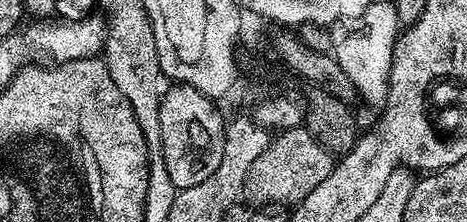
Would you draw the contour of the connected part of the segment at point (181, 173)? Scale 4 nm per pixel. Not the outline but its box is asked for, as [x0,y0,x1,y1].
[160,84,226,189]

